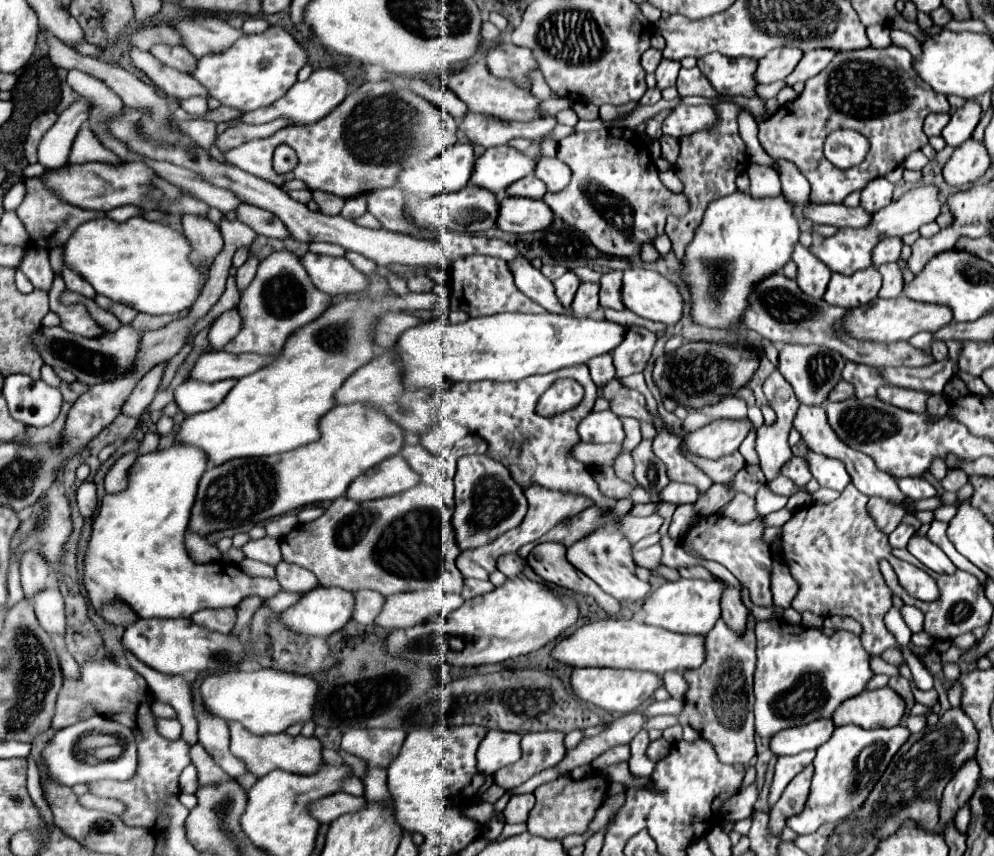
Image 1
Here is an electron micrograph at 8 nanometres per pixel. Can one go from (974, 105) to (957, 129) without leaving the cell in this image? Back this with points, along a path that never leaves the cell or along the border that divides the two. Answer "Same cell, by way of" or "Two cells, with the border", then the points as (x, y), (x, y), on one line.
Same cell, by way of (971, 120)

